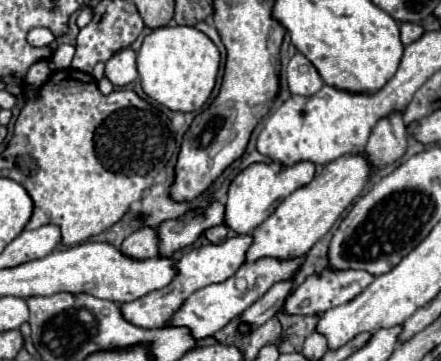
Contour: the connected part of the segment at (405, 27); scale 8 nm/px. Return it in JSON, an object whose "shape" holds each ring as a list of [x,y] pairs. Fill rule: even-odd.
{"shape":[[[403,22],[403,24],[401,24],[401,42],[403,42],[403,44],[411,44],[411,42],[415,42],[417,38],[421,38],[423,32],[425,32],[423,26],[413,24],[413,22]]]}

